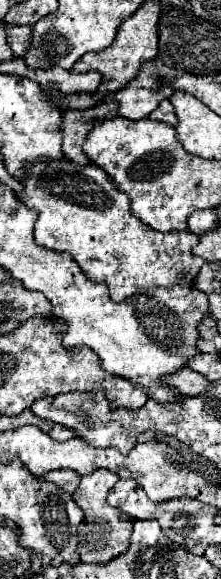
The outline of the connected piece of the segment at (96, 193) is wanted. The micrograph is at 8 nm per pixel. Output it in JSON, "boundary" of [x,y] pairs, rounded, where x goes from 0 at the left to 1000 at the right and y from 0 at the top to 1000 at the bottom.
{"boundary":[[[163,273],[163,280],[118,283],[118,307],[90,314],[109,328],[81,339],[100,352],[172,366],[163,380],[163,421],[244,435],[308,435],[326,449],[362,459],[371,473],[416,487],[452,487],[489,494],[498,515],[516,522],[561,522],[570,515],[606,511],[624,501],[661,497],[778,497],[796,491],[851,494],[878,487],[896,466],[923,459],[914,446],[869,439],[873,428],[896,421],[900,409],[869,401],[833,404],[724,404],[679,390],[652,390],[597,366],[588,366],[588,342],[543,335],[434,283],[344,283],[299,273]]]}

